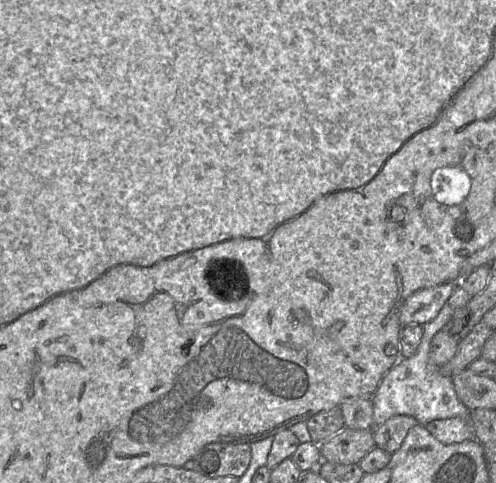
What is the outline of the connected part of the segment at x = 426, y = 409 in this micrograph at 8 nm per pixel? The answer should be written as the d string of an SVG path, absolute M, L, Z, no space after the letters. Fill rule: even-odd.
M446 302L433 320L422 325L423 336L416 353L408 359L402 358L385 374L371 397L373 403L372 430L395 415L411 416L422 425L427 425L434 420L454 417L470 421L470 410L459 400L451 377L441 373L440 367L432 364L429 359L433 337L447 325L454 310Z

